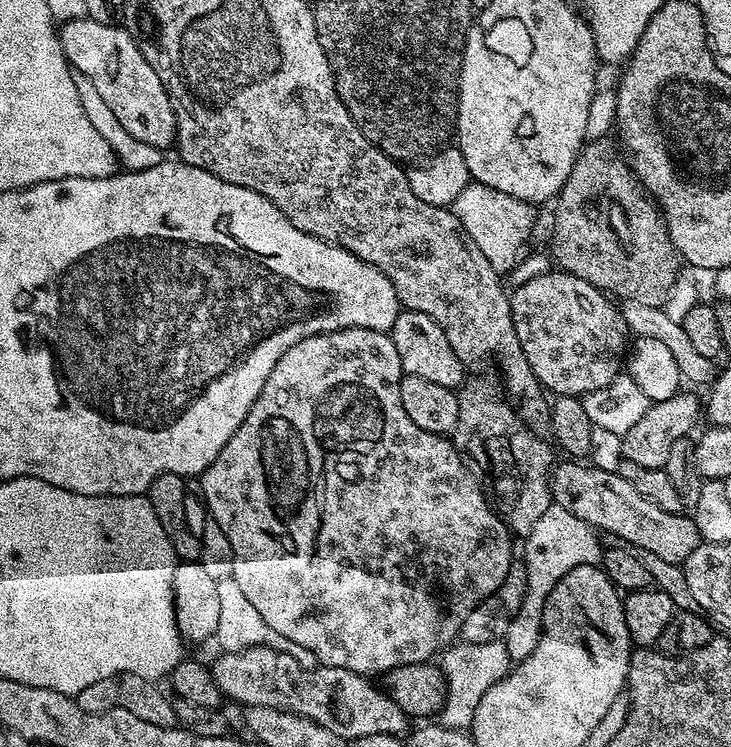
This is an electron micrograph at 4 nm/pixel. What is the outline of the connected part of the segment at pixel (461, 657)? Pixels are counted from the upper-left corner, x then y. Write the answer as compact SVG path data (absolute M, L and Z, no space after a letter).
M501 640L486 643L461 641L446 648L440 659L440 667L447 680L447 698L439 715L440 722L446 728L467 729L471 727L474 713L478 710L486 690L496 685L511 671L509 651Z

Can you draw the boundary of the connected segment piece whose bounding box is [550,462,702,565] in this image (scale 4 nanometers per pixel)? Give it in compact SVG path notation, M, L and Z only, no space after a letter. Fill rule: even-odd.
M588 462L568 463L572 464L557 463L550 473L552 499L558 506L570 510L570 514L574 514L574 518L582 518L582 522L586 522L597 533L605 534L604 532L609 532L610 535L617 536L620 539L617 541L623 542L641 553L649 552L652 558L656 560L678 565L683 565L684 560L690 558L690 554L694 554L694 550L702 542L698 526L691 515L684 516L683 511L667 512L662 510L662 506L655 504L641 489L639 492L624 477L624 474L594 468Z

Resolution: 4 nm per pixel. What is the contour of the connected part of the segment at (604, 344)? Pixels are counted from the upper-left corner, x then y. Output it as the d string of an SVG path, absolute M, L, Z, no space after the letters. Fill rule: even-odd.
M549 270L524 285L513 287L510 299L513 333L530 362L530 370L534 370L534 374L539 378L541 388L553 397L583 398L588 392L606 386L616 376L621 375L622 361L626 356L624 317L620 315L619 307L599 288L569 272Z

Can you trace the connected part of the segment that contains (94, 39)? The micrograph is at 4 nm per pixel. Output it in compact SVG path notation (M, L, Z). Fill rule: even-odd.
M87 18L65 23L58 32L64 56L77 73L94 82L94 90L98 90L98 95L106 101L106 106L110 106L114 118L122 122L122 130L126 130L126 134L138 138L138 142L146 142L146 146L154 146L161 150L171 149L176 142L176 111L172 108L168 87L164 85L162 78L158 78L151 59L146 52L144 56L143 50L136 45L135 38L120 27L119 23L103 24Z

